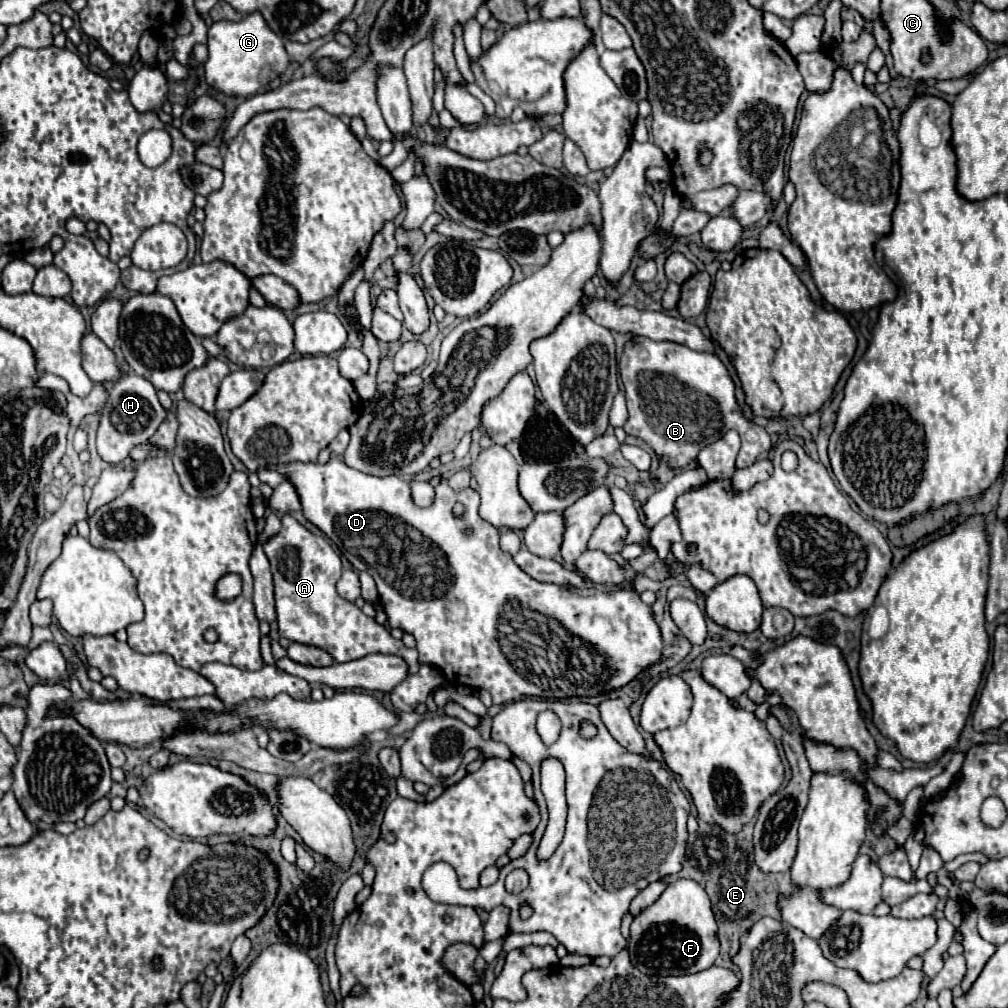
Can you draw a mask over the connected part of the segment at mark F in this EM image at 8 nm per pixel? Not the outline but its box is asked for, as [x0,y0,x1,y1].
[629,880,719,976]

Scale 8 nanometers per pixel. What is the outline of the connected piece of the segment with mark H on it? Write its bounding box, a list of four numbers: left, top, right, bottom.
[97,374,167,464]

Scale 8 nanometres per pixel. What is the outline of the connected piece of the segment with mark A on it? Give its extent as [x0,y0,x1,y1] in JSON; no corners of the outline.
[263,514,417,674]

